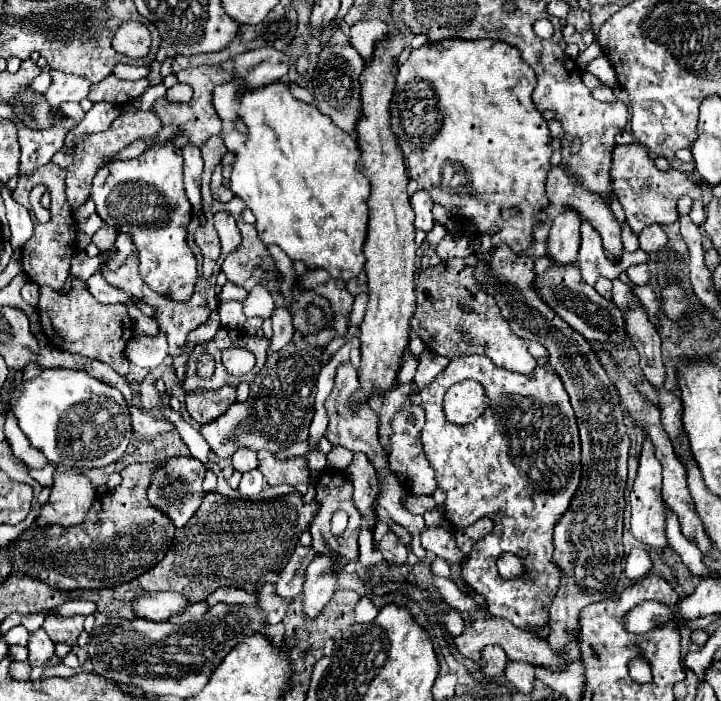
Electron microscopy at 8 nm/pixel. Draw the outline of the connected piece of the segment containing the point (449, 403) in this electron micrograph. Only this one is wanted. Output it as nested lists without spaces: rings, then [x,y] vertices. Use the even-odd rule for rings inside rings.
[[[472,379],[452,385],[444,395],[444,413],[450,423],[466,425],[480,417],[488,407],[484,387]]]

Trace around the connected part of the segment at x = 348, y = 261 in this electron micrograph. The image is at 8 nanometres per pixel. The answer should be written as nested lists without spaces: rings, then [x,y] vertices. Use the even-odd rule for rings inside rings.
[[[240,79],[218,85],[212,93],[212,103],[222,119],[222,141],[234,153],[234,171],[230,189],[256,215],[256,229],[260,239],[278,245],[292,261],[304,261],[308,269],[326,269],[334,279],[350,281],[364,269],[362,245],[368,225],[368,197],[370,181],[356,167],[360,149],[350,133],[344,133],[314,105],[294,99],[286,81],[268,83],[256,89],[244,89]],[[236,117],[246,125],[246,133],[236,127]]]

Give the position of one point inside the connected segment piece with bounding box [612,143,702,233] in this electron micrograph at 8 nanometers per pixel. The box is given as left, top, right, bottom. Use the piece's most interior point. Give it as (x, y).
(648, 196)

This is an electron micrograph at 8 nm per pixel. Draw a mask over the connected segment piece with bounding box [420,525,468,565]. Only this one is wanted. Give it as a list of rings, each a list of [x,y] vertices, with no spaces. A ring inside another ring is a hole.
[[[424,527],[422,529],[422,547],[444,559],[448,565],[464,565],[464,561],[468,561],[468,555],[464,555],[458,547],[456,547],[456,541],[454,541],[454,533],[452,531],[446,531],[444,527]]]

